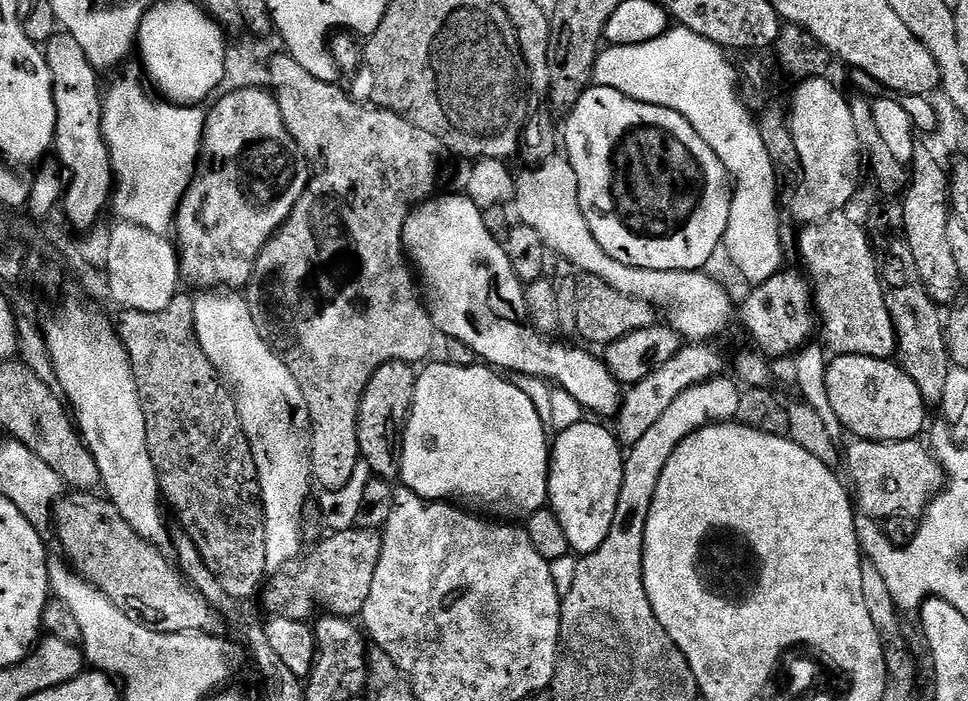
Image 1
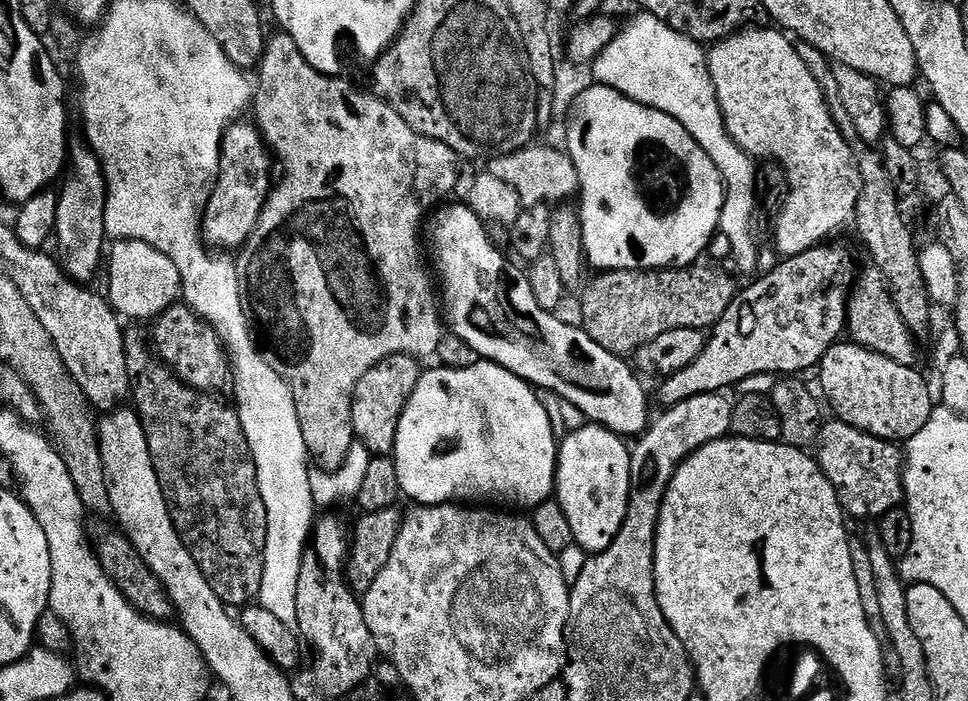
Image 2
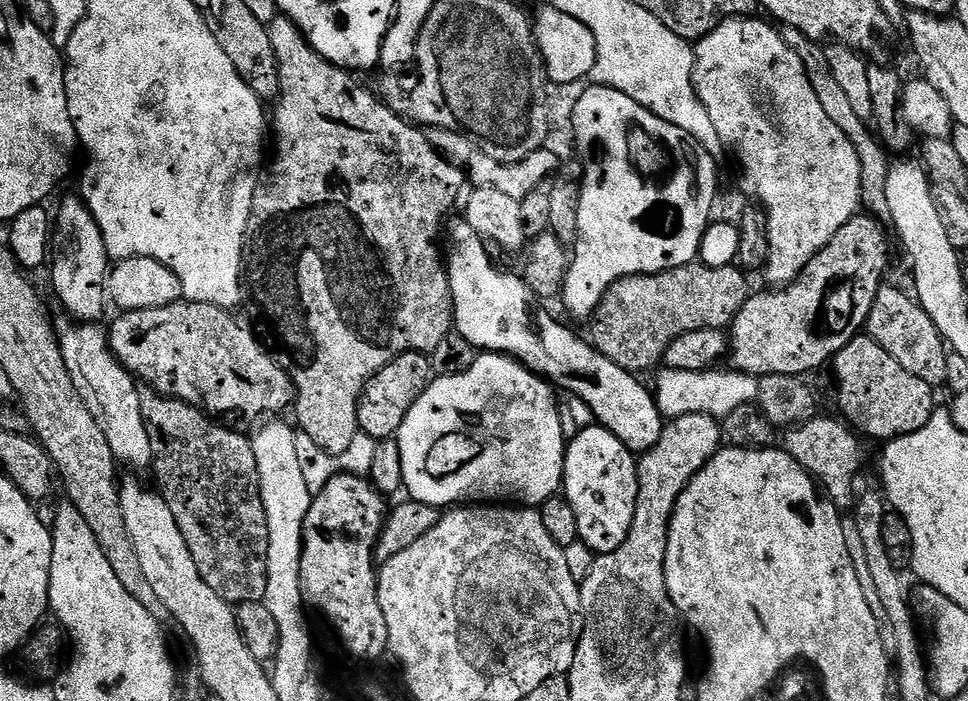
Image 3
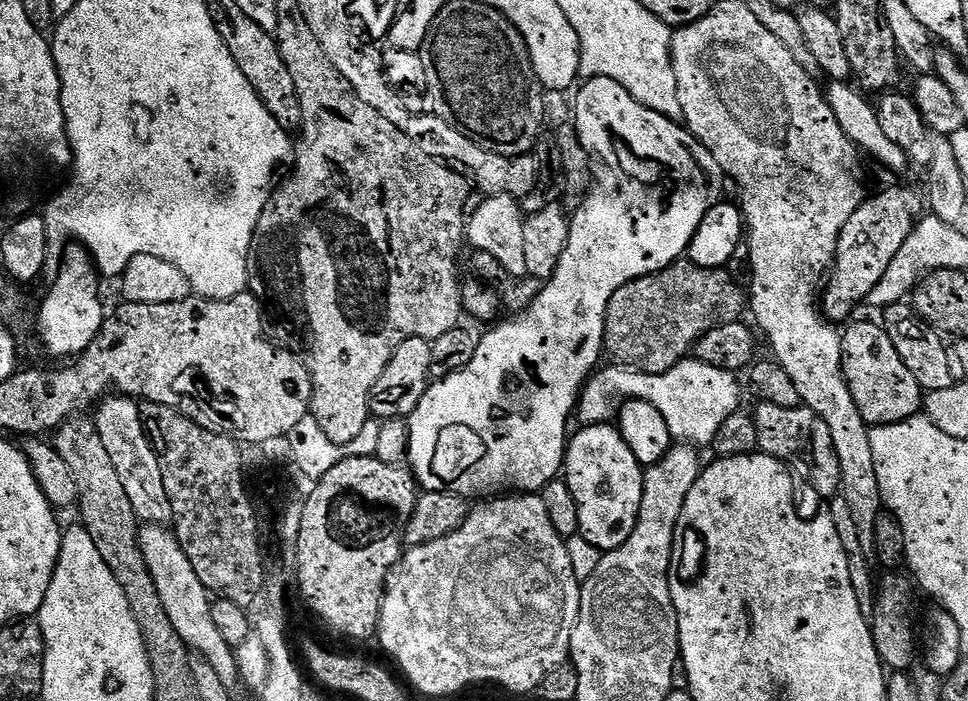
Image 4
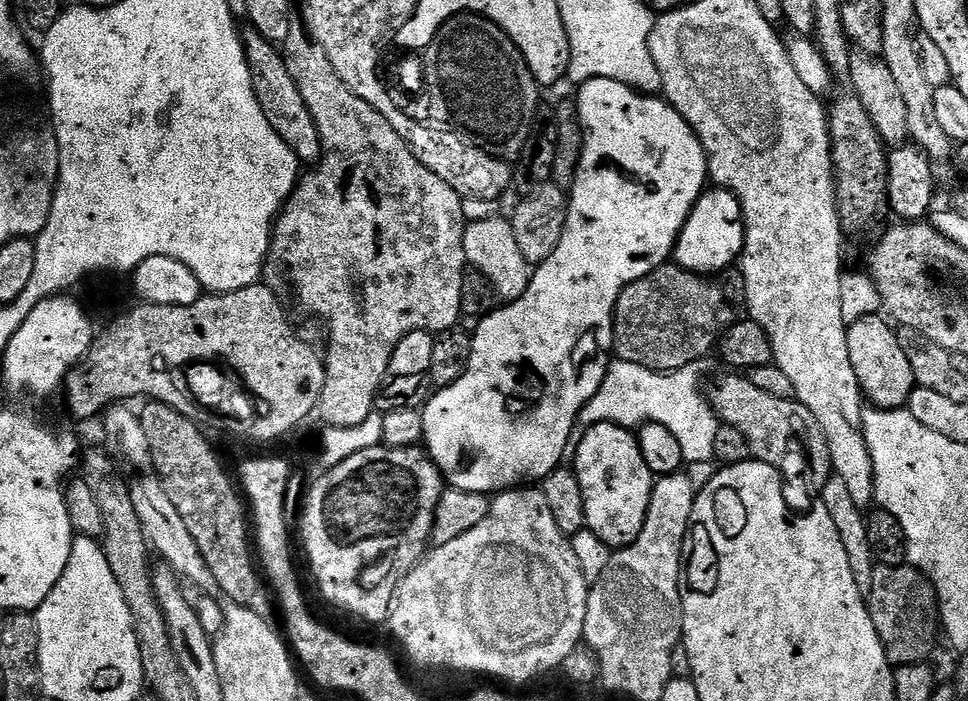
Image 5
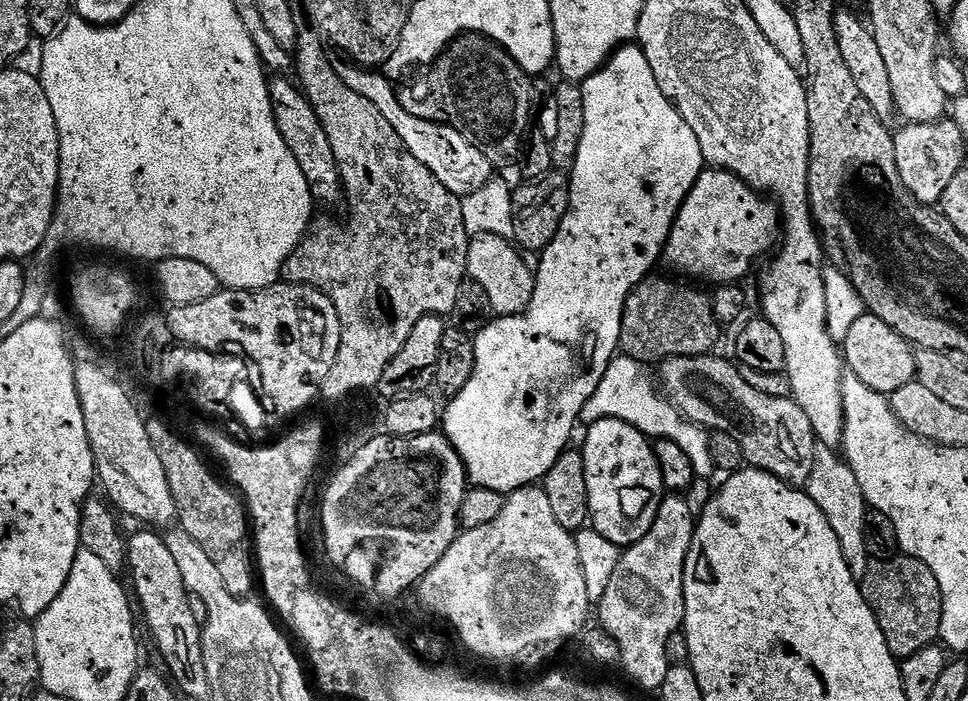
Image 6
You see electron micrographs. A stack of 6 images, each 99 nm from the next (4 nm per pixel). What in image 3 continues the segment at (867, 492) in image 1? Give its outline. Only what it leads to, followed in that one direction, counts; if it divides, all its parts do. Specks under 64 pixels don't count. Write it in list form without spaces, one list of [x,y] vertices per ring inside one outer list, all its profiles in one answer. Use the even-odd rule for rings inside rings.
[[[817,414],[804,424],[788,428],[782,436],[782,448],[812,473],[827,499],[837,508],[848,510],[854,504],[854,477],[857,475],[855,472],[859,470],[864,456],[860,453],[861,441],[857,433],[847,423],[836,420],[831,420],[824,414]]]

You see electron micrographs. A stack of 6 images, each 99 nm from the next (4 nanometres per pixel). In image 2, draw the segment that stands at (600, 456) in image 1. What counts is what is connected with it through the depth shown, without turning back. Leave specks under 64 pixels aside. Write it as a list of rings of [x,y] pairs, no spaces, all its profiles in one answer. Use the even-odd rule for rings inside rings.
[[[585,426],[582,430],[570,432],[558,444],[554,498],[562,506],[562,510],[566,510],[566,518],[570,521],[570,530],[574,530],[576,544],[589,554],[606,550],[614,542],[614,538],[618,538],[622,522],[626,522],[632,485],[632,454],[629,445],[624,444],[627,443],[616,433],[599,426]]]

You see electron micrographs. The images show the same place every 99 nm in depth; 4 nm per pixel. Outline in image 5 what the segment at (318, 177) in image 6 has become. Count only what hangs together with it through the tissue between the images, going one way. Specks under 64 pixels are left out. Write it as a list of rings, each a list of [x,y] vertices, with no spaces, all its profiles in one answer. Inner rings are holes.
[[[251,26],[243,29],[242,39],[246,62],[250,66],[252,75],[254,94],[258,98],[262,110],[267,114],[270,126],[274,126],[274,130],[286,142],[286,146],[290,146],[290,150],[301,165],[315,165],[326,144],[322,139],[322,133],[316,129],[310,110],[298,90],[294,78],[290,78],[290,70],[286,66],[281,49],[275,43],[264,38],[258,29]]]

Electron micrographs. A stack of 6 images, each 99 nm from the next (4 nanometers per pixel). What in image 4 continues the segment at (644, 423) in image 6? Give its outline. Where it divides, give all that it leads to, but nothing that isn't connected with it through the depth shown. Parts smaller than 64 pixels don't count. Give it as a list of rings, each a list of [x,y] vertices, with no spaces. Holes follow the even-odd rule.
[[[695,358],[681,360],[666,370],[666,374],[646,374],[633,372],[630,368],[611,367],[601,367],[580,389],[575,415],[584,426],[615,421],[625,401],[641,400],[650,402],[650,406],[654,406],[654,410],[666,418],[673,441],[703,446],[711,445],[722,422],[742,408],[737,373],[718,370],[718,366],[706,366],[706,362]]]

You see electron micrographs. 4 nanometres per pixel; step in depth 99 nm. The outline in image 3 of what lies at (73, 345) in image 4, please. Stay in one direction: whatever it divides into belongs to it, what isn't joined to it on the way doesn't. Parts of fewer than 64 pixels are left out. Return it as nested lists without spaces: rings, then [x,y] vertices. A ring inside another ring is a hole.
[[[72,194],[60,204],[60,213],[54,216],[54,231],[50,241],[50,264],[52,268],[52,284],[56,287],[56,296],[64,303],[69,317],[80,322],[96,322],[101,318],[106,305],[106,288],[110,261],[106,242],[102,238],[102,230],[98,230],[98,222],[94,214],[80,199]]]

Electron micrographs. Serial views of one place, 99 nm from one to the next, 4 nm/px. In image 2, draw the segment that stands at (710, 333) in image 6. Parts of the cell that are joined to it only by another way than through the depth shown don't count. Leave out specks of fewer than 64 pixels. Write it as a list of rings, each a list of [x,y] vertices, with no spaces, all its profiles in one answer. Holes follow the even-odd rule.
[[[689,266],[686,268],[665,268],[663,270],[604,270],[592,281],[589,279],[583,285],[580,296],[580,316],[584,331],[602,346],[602,350],[610,350],[615,356],[631,357],[639,348],[654,342],[666,330],[679,328],[702,328],[705,330],[715,327],[721,320],[722,314],[732,305],[738,291],[738,284],[724,272],[706,266]]]

